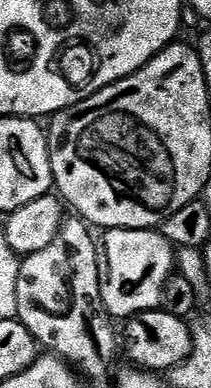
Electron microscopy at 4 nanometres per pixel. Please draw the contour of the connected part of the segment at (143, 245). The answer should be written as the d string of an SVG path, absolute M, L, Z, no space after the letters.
M107 229L100 238L97 250L99 263L99 291L103 295L105 310L114 319L128 319L136 313L145 313L148 309L156 309L162 304L165 285L175 273L173 268L173 252L175 246L159 231L152 229Z

